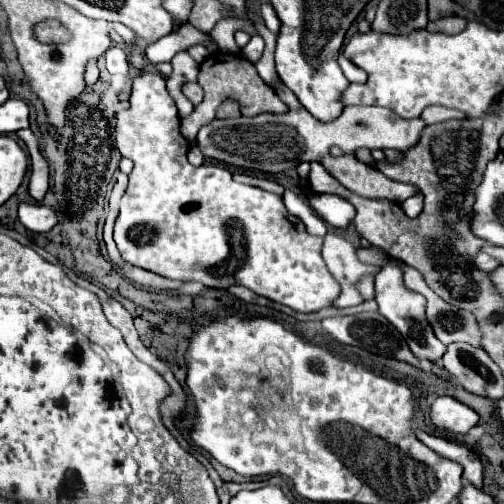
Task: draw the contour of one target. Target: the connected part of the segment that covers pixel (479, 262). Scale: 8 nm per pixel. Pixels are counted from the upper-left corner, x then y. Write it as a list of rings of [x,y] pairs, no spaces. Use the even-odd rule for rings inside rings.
[[[479,253],[479,255],[475,257],[475,267],[483,269],[483,271],[493,271],[493,269],[499,267],[499,261],[495,261],[495,257],[491,257],[491,255],[487,255],[487,253]]]

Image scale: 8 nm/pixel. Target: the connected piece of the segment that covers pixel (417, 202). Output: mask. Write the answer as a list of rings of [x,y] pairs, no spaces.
[[[417,191],[413,197],[409,197],[407,201],[403,201],[401,205],[403,205],[403,211],[409,217],[417,217],[417,213],[423,209],[423,195],[421,195],[421,191]]]

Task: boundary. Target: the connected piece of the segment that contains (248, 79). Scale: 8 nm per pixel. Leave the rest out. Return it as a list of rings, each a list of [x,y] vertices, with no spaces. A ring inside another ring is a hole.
[[[221,55],[219,57],[219,69],[205,69],[205,73],[199,73],[199,81],[197,81],[203,89],[205,89],[205,99],[195,107],[195,111],[185,117],[181,121],[181,133],[185,135],[185,139],[189,139],[191,143],[195,143],[197,131],[211,123],[215,119],[215,109],[227,99],[233,97],[239,101],[241,105],[241,113],[247,117],[253,115],[261,115],[261,113],[285,113],[287,105],[277,97],[277,93],[259,77],[259,73],[255,71],[255,65],[251,61],[247,61],[245,57],[239,55],[239,59],[235,55]],[[239,67],[239,73],[237,73]]]

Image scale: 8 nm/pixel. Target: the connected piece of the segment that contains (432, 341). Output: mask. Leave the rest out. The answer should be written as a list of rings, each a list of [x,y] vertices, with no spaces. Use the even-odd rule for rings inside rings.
[[[387,265],[377,273],[377,277],[375,277],[375,301],[379,303],[379,313],[383,317],[387,317],[393,327],[397,327],[397,331],[403,335],[403,339],[411,347],[413,355],[417,355],[419,359],[429,359],[429,361],[439,361],[443,357],[447,347],[443,343],[439,343],[439,339],[435,337],[435,333],[425,317],[425,303],[427,301],[423,295],[413,293],[411,289],[407,289],[403,285],[403,271],[397,265]]]

